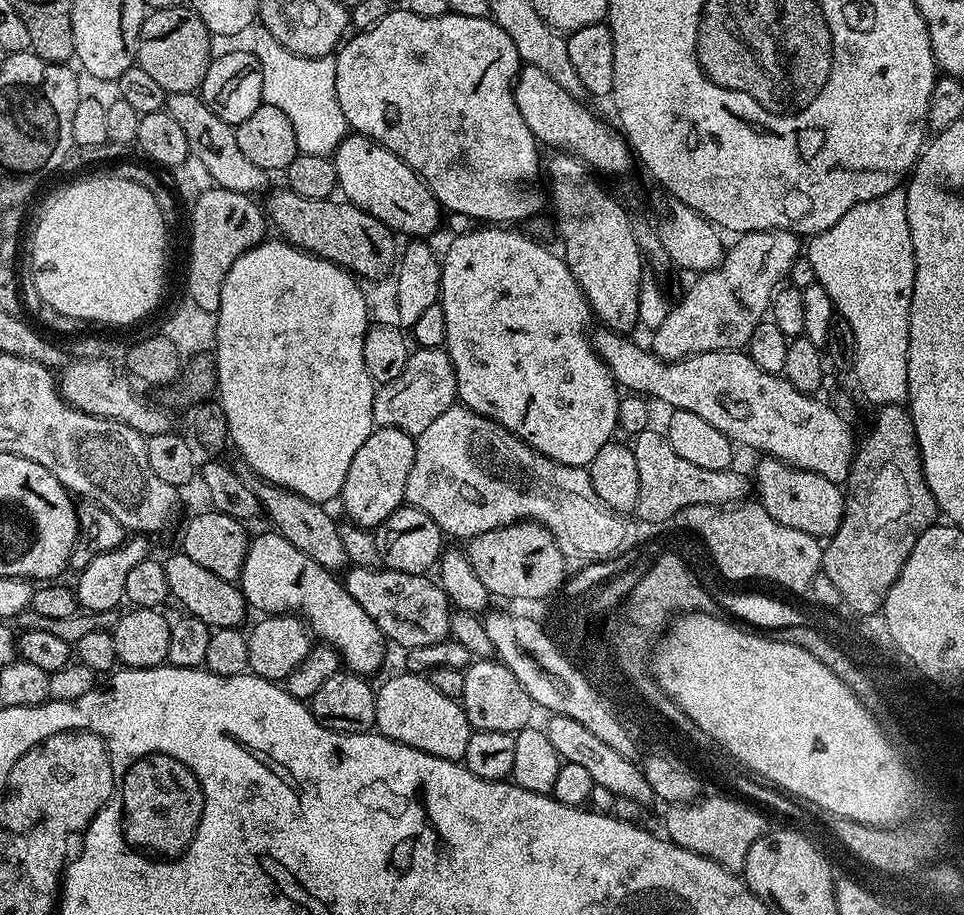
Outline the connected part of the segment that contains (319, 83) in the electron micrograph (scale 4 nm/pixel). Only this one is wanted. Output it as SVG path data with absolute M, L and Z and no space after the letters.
M261 31L259 35L256 46L254 46L254 53L258 62L261 63L263 103L278 106L278 110L282 110L290 118L301 153L331 157L335 153L336 147L344 141L345 136L350 132L348 120L342 114L342 106L338 106L338 98L336 97L335 59L332 56L323 56L322 58L299 56L286 50L286 46L278 43L268 32Z

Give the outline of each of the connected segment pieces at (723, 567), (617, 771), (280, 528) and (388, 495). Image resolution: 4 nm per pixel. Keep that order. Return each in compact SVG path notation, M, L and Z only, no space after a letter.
M740 502L735 506L717 506L714 504L695 504L678 510L674 524L680 528L689 528L704 539L712 560L716 563L715 571L728 580L769 580L788 592L807 593L812 587L816 575L822 570L824 550L821 541L810 534L802 534L802 530L794 530L791 526L782 526L782 522L774 522L770 514L759 502Z
M549 715L547 719L548 737L554 750L558 750L563 763L575 762L576 765L584 767L590 773L593 784L606 786L606 790L610 790L616 797L634 798L634 802L638 802L641 806L653 803L654 797L650 790L650 782L646 782L643 767L639 763L635 764L637 761L633 757L618 754L618 750L606 746L606 742L602 742L602 738L590 734L590 730L586 730L586 726L582 726L582 722L574 722L574 718Z
M256 478L251 481L251 485L261 509L266 516L268 512L269 518L272 519L271 527L279 535L284 536L286 542L290 542L290 546L302 550L306 558L318 562L318 566L322 566L333 574L339 573L339 568L344 570L349 567L346 549L342 544L342 535L339 534L340 524L327 512L329 509L325 505L316 504L294 490L279 488L276 484L271 484L269 480Z
M381 427L373 430L366 442L358 446L358 454L354 454L354 462L350 462L344 488L339 494L339 499L344 500L344 512L348 515L345 517L351 523L375 530L405 503L404 491L410 466L414 466L415 449L416 441L409 433Z

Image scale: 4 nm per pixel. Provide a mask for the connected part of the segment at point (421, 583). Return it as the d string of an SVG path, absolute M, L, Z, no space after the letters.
M352 566L347 569L342 583L350 598L370 614L389 641L401 644L404 650L426 646L449 639L452 627L450 603L439 583L427 575L415 576L391 570L377 570Z

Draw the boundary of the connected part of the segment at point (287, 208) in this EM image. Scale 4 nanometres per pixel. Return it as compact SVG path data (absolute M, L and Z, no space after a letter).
M290 190L283 191L276 192L269 198L266 216L271 223L272 220L276 223L277 230L281 232L277 233L287 243L303 252L313 252L324 260L332 260L365 281L380 280L383 276L393 275L398 264L398 236L382 221L359 208L357 204L335 204L337 201L332 198L315 200L302 198Z

